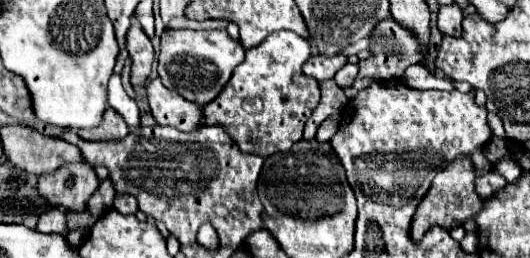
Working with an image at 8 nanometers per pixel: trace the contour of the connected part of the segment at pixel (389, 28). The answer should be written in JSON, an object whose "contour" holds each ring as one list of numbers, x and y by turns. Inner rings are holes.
{"contour":[[386,17,384,21,380,21,374,31,370,33,370,45,368,45,370,57,360,61,360,73,354,79,354,83,350,87,344,89,346,97,352,99,360,89,366,89,370,83,374,81,390,81,390,79,400,79,402,73,406,71,406,67,414,65,414,63,422,63,426,57,426,47,420,47,418,39,412,35,412,31,404,29,396,19]]}

